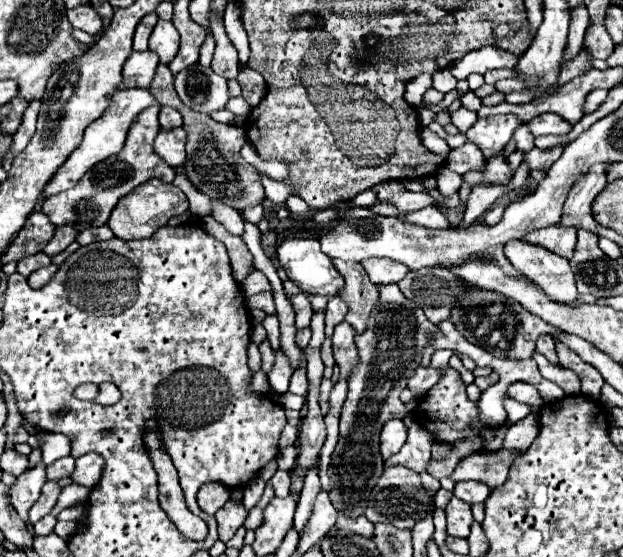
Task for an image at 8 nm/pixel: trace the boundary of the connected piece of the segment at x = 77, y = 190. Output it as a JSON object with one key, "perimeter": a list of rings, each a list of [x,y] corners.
{"perimeter":[[[152,104],[146,108],[146,112],[140,112],[140,118],[136,118],[132,122],[132,128],[128,130],[128,138],[124,148],[120,150],[120,154],[110,156],[108,160],[102,160],[100,164],[96,164],[92,170],[88,170],[82,180],[60,194],[54,194],[50,198],[46,198],[42,202],[42,212],[50,218],[50,222],[54,226],[64,226],[64,224],[72,224],[78,232],[92,228],[92,226],[104,226],[108,222],[108,216],[112,212],[112,208],[116,206],[116,202],[126,196],[128,192],[132,192],[136,186],[144,184],[150,178],[158,178],[164,182],[172,182],[176,172],[172,166],[168,166],[152,148],[152,142],[156,138],[156,134],[160,132],[160,124],[158,124],[158,110],[160,104]]]}

